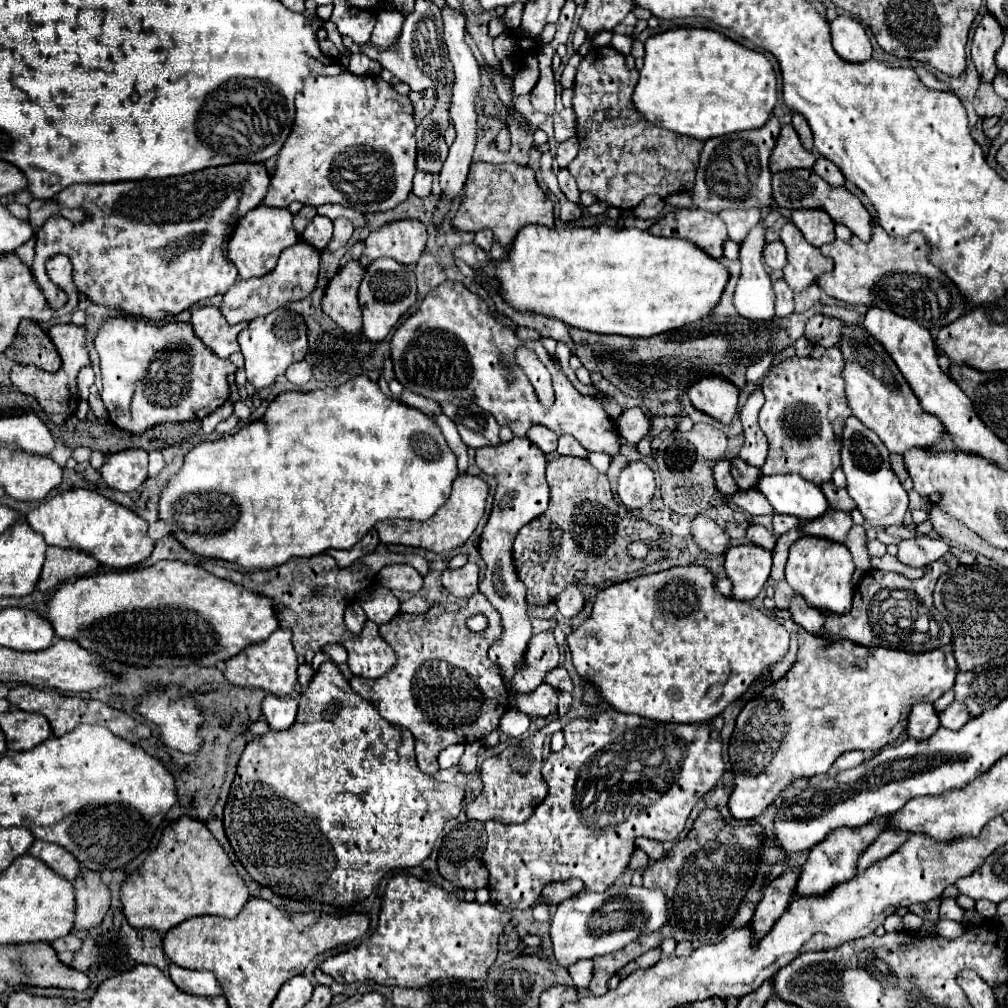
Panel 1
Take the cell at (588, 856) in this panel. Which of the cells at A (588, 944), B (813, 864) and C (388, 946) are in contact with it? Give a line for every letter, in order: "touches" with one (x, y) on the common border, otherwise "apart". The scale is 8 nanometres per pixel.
A: touches (600, 891)
B: apart
C: touches (498, 906)

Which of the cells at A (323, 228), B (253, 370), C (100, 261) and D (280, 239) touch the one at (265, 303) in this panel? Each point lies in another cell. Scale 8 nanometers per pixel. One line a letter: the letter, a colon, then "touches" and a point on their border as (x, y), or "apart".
A: touches (311, 245)
B: touches (268, 313)
C: touches (231, 286)
D: touches (275, 264)

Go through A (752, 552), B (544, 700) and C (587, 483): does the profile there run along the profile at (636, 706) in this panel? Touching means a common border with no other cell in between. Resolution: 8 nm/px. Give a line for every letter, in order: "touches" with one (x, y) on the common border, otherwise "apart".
A: touches (738, 601)
B: apart
C: touches (628, 579)

